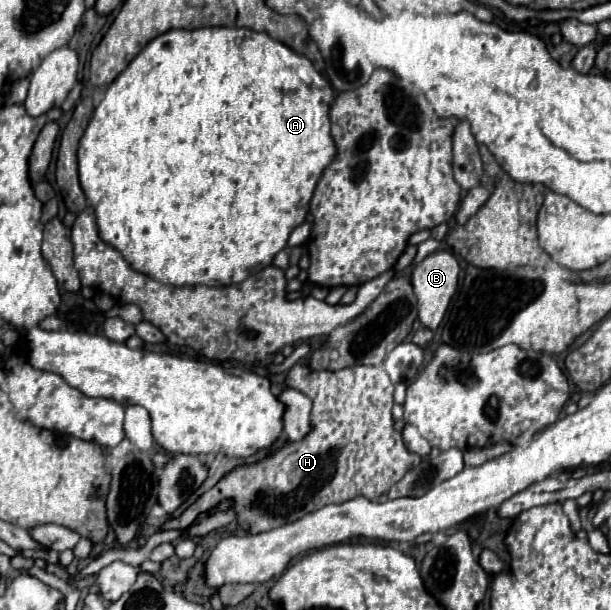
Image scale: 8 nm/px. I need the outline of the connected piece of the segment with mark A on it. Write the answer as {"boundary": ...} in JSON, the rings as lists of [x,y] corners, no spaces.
{"boundary":[[[197,28],[197,30],[169,30],[161,36],[157,36],[155,40],[151,40],[131,62],[129,66],[107,86],[105,90],[105,96],[101,100],[101,104],[95,108],[93,112],[93,118],[79,142],[79,152],[77,152],[77,160],[79,160],[79,182],[81,182],[81,188],[89,200],[89,204],[93,206],[93,212],[95,212],[95,220],[97,220],[97,230],[99,230],[99,238],[117,248],[123,258],[131,264],[133,270],[141,272],[141,274],[147,274],[151,276],[153,280],[157,282],[163,282],[163,284],[173,284],[173,286],[191,286],[191,284],[205,284],[205,286],[227,286],[227,284],[239,284],[243,282],[247,276],[259,272],[261,268],[269,266],[271,260],[275,258],[277,252],[281,252],[285,246],[287,246],[287,240],[289,240],[289,234],[299,226],[303,224],[305,216],[307,216],[307,210],[309,210],[309,200],[315,192],[315,186],[317,186],[317,180],[321,178],[321,172],[331,164],[331,160],[335,158],[335,144],[333,144],[333,138],[331,138],[331,122],[329,122],[329,108],[333,104],[333,86],[313,68],[313,64],[297,54],[295,50],[291,50],[289,46],[269,38],[265,32],[253,32],[249,28]]]}

